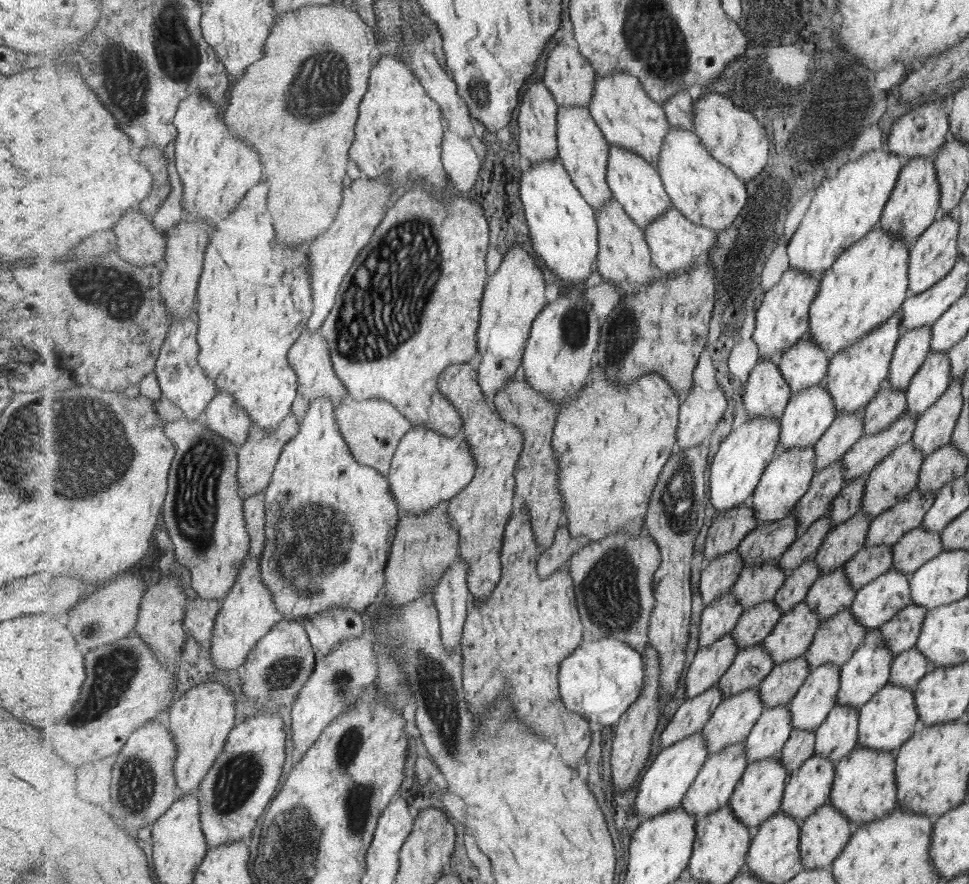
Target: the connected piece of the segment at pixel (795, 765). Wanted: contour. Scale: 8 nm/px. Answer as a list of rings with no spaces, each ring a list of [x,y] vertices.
[[[794,728],[790,739],[779,754],[789,774],[799,770],[816,751],[815,730]]]

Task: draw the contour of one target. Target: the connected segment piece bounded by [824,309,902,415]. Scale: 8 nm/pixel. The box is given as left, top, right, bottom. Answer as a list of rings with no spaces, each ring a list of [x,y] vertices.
[[[898,309],[887,319],[885,324],[830,360],[830,369],[824,384],[835,399],[837,415],[865,410],[885,386],[888,381],[889,360],[893,357],[893,348],[898,344],[901,335],[901,318],[902,314]]]

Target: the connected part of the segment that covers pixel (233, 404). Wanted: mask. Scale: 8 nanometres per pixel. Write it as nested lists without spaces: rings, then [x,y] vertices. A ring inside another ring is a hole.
[[[219,393],[202,418],[211,432],[230,440],[237,449],[247,442],[253,426],[245,407],[227,393]]]

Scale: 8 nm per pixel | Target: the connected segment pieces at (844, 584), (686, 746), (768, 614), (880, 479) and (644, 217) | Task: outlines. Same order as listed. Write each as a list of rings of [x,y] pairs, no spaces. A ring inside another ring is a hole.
[[[844,566],[835,572],[822,574],[808,592],[806,603],[818,611],[823,620],[844,612],[854,604],[858,591],[850,583]]]
[[[696,732],[692,737],[684,738],[677,744],[668,746],[661,751],[639,783],[633,808],[640,820],[655,818],[660,814],[682,806],[683,799],[694,784],[709,756],[710,749],[707,746],[706,738],[702,736],[702,732]]]
[[[775,601],[762,602],[759,606],[745,609],[738,625],[731,632],[739,649],[749,649],[762,642],[778,625],[783,612]]]
[[[909,440],[907,443],[901,444],[894,448],[887,455],[883,462],[879,463],[866,478],[866,491],[863,500],[863,510],[877,519],[879,515],[891,509],[894,505],[905,498],[907,493],[916,488],[918,482],[918,470],[924,461],[922,451],[915,447],[915,444]]]
[[[610,145],[607,180],[612,188],[612,193],[619,202],[622,202],[627,214],[643,230],[646,230],[647,225],[662,217],[673,205],[670,194],[663,184],[662,176],[655,166],[651,165],[652,162],[634,153],[631,149]]]

